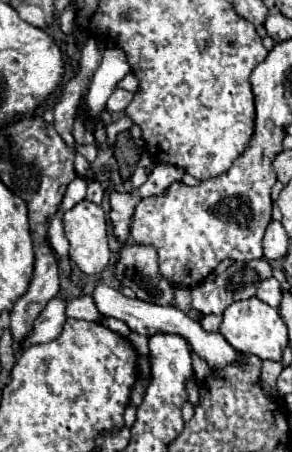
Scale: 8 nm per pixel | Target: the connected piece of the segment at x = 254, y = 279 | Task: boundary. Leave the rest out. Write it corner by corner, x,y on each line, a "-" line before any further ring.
266,259
234,263
214,281
204,281
192,289
192,307
202,315
222,315
236,301
250,299
262,279
272,277

